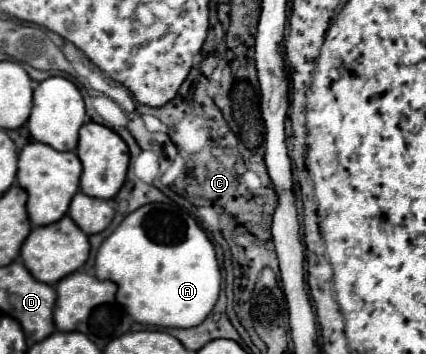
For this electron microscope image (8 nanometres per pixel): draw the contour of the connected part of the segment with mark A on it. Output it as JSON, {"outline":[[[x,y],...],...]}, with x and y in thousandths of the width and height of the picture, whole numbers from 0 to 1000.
{"outline":[[[340,576],[293,610],[237,689],[223,780],[279,808],[275,853],[326,915],[383,927],[453,927],[500,876],[519,768],[505,701],[458,616],[415,576]]]}

